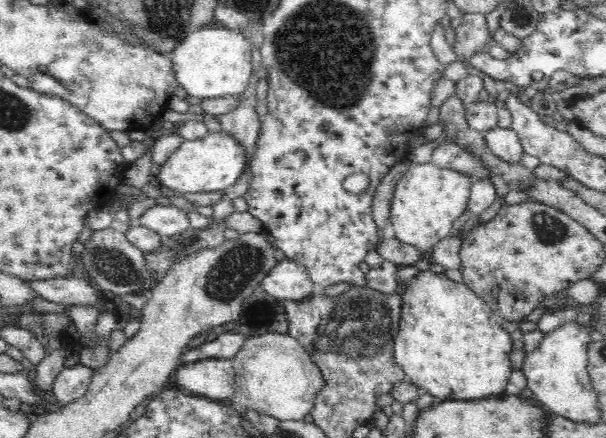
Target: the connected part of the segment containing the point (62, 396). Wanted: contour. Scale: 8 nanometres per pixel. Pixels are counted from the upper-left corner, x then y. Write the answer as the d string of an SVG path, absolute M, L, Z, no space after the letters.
M81 363L63 368L54 379L51 391L54 403L62 407L83 397L89 392L93 375L94 371Z

